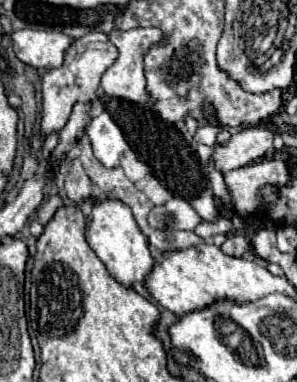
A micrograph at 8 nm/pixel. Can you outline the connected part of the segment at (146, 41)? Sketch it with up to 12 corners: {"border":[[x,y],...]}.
{"border":[[158,28],[110,32],[116,62],[102,74],[108,96],[154,104],[144,56],[164,40]]}

